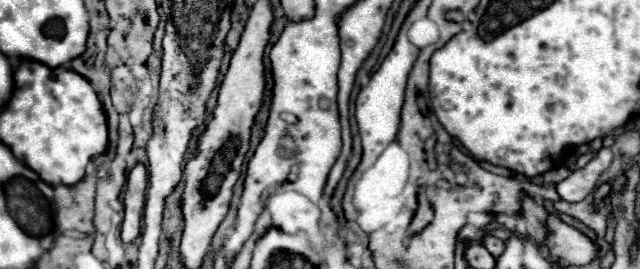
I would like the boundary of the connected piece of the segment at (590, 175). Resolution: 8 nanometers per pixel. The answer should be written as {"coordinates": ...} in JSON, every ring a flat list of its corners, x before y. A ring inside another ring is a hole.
{"coordinates":[[600,148,596,156,580,170,574,170,568,178,556,184,556,192,560,194,562,200,566,202,580,202,584,200,598,184,600,174,610,166,612,162,612,150,610,148]]}

